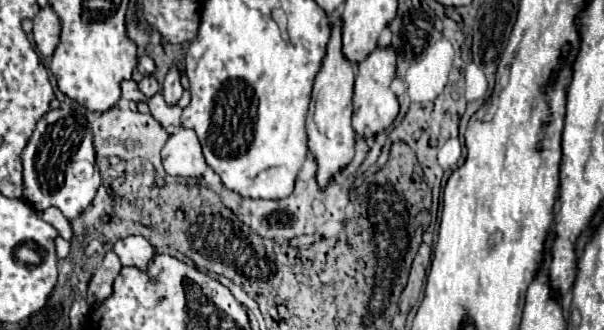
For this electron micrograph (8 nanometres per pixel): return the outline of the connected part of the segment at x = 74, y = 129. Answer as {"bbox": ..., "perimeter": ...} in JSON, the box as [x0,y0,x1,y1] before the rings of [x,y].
{"bbox":[21,110,101,218],"perimeter":[[[49,110],[35,126],[27,146],[21,152],[23,162],[23,198],[37,210],[55,206],[65,218],[77,218],[95,198],[101,184],[95,164],[93,136],[85,116],[79,110]]]}

